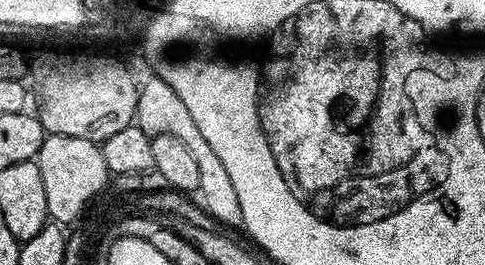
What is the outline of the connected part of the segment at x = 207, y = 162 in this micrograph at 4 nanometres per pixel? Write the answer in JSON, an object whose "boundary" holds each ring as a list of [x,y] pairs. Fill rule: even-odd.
{"boundary":[[[151,76],[146,83],[144,81],[141,83],[138,91],[136,124],[144,133],[151,136],[167,134],[180,140],[192,152],[196,165],[200,167],[200,184],[197,193],[202,194],[202,202],[206,205],[207,212],[226,226],[236,226],[236,228],[242,226],[240,200],[236,200],[236,188],[232,188],[230,167],[220,164],[220,156],[216,156],[208,140],[200,136],[200,128],[196,128],[196,120],[192,120],[188,108],[184,108],[184,100],[180,100],[180,96],[176,96],[176,92],[172,92],[172,88],[162,78]]]}

